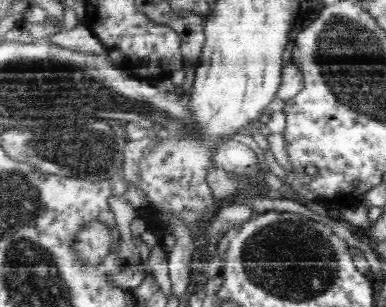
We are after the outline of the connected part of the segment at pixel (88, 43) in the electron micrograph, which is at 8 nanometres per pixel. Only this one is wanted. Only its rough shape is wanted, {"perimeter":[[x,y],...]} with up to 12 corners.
{"perimeter":[[83,23],[48,36],[53,44],[100,55],[104,45]]}

